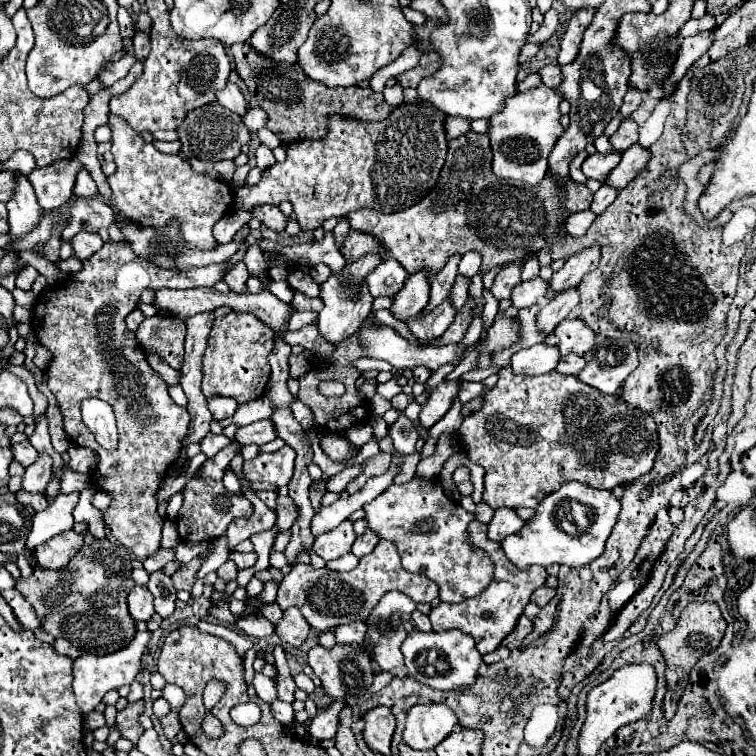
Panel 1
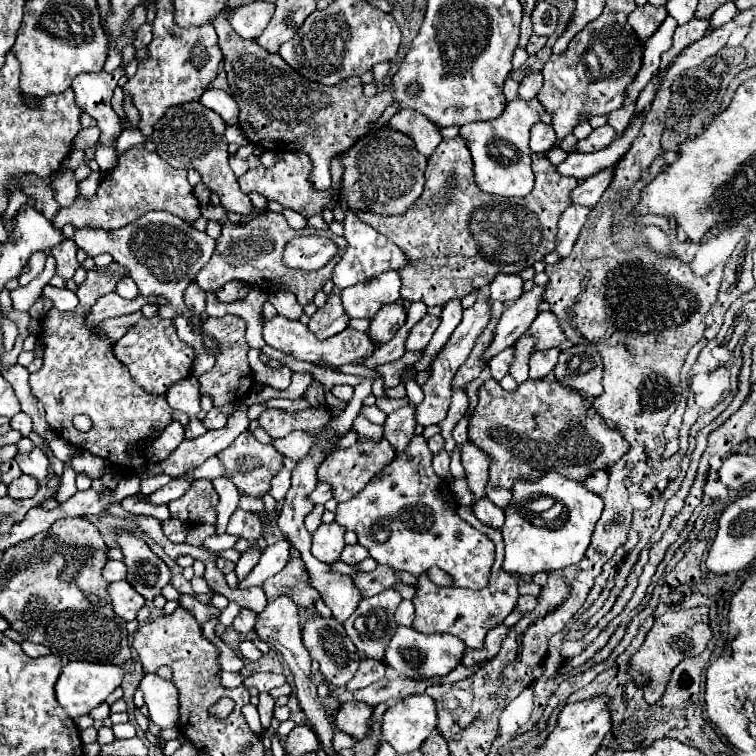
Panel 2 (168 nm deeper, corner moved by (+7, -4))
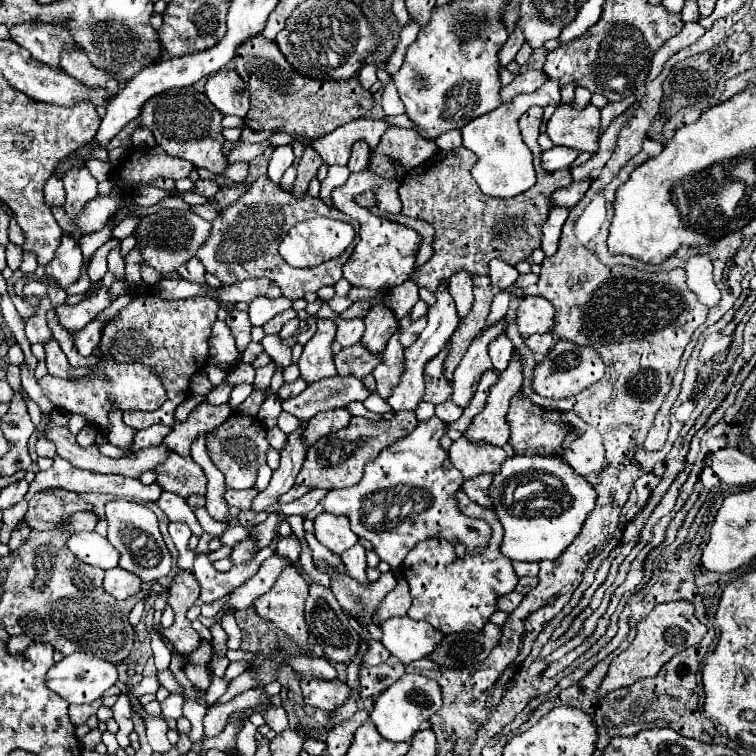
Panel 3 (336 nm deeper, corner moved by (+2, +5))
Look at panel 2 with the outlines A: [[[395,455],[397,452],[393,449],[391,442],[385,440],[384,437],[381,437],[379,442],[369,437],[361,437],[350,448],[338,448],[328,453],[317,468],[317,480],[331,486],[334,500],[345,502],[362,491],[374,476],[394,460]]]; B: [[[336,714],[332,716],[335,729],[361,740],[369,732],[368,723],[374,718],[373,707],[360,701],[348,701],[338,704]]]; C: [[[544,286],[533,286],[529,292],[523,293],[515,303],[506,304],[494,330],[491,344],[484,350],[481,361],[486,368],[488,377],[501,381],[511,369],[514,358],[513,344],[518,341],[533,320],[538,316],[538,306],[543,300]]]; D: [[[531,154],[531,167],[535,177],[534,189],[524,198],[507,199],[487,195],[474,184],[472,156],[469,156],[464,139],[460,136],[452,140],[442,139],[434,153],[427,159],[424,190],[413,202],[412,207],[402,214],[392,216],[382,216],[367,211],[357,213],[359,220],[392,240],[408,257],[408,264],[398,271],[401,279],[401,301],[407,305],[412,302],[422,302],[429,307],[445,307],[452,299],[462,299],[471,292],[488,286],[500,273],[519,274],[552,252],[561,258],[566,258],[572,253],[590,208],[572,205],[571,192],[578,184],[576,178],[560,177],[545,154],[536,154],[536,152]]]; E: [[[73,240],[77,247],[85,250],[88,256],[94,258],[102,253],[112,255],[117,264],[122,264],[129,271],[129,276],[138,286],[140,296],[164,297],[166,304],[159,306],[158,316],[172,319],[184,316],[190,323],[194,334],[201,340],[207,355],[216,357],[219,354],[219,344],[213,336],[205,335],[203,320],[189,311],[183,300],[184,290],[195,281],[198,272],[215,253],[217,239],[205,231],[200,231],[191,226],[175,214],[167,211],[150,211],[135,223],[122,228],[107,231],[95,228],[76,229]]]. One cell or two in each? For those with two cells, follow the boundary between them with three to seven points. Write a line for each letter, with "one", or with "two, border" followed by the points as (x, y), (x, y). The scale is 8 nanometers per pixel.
A: one
B: one
C: two, border (512, 347), (505, 347), (499, 351), (485, 366)
D: two, border (572, 205), (559, 216), (556, 222), (554, 251)
E: one

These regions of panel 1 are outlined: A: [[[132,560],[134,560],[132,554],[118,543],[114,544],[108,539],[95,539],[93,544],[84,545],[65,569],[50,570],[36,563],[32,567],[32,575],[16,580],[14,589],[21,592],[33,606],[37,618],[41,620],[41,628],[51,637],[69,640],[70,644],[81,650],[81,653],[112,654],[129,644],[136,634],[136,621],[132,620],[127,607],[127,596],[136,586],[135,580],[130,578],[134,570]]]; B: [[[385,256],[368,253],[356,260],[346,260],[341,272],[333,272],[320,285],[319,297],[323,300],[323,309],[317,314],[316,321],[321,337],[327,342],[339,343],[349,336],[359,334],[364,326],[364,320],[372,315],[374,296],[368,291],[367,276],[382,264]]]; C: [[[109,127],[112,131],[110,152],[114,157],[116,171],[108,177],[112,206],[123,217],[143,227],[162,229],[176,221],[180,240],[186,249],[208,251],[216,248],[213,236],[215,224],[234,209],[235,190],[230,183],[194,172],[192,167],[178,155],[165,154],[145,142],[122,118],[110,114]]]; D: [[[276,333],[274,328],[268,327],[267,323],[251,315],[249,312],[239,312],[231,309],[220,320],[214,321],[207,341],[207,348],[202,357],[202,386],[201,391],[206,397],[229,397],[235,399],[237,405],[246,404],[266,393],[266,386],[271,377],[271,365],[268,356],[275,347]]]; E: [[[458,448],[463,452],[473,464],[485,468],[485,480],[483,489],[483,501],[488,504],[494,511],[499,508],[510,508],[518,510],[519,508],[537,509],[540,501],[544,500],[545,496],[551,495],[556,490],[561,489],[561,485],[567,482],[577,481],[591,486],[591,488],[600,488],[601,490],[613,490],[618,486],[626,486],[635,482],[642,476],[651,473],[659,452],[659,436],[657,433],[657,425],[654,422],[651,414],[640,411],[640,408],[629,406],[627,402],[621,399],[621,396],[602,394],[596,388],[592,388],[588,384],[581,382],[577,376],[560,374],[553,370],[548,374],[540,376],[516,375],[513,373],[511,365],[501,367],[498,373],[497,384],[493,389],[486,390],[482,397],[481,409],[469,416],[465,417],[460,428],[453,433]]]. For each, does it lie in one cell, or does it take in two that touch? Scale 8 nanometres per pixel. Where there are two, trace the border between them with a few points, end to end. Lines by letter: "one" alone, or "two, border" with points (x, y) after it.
A: one
B: one
C: one
D: one
E: one

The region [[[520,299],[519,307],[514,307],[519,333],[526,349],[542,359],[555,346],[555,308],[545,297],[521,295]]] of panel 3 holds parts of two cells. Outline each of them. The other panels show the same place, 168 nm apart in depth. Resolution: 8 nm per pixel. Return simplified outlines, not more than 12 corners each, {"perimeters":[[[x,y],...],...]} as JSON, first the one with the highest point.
{"perimeters":[[[540,296],[519,297],[520,335],[553,332],[555,308]],[[554,332],[524,338],[526,349],[542,359],[555,346]]]}

